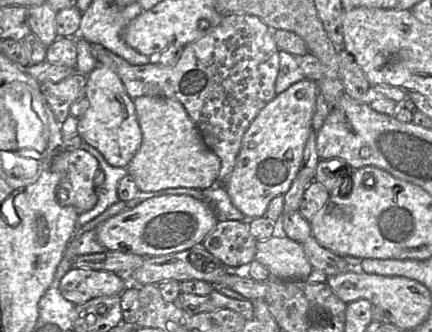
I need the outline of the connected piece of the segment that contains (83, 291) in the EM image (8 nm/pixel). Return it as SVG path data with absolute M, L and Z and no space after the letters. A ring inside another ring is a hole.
M72 267L60 282L60 292L76 306L92 298L120 295L130 284L114 272Z

